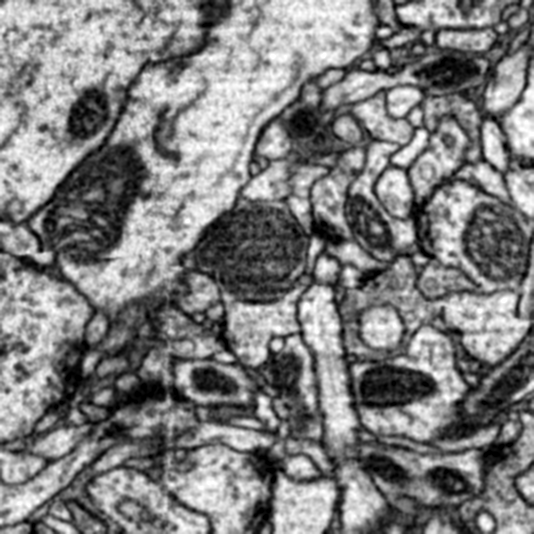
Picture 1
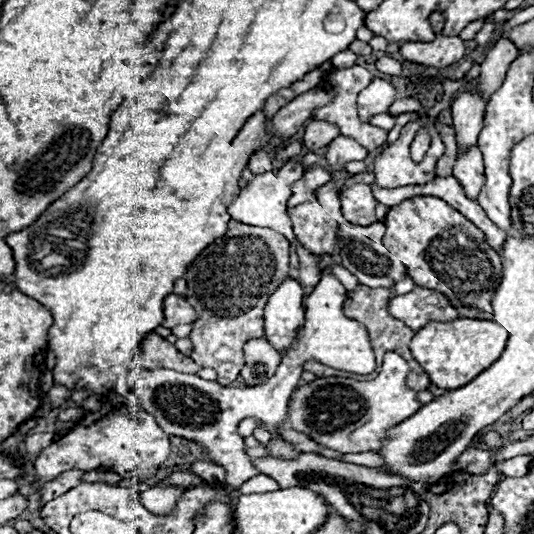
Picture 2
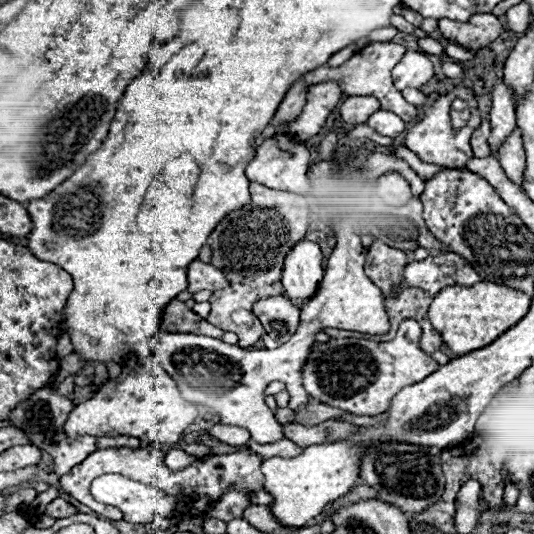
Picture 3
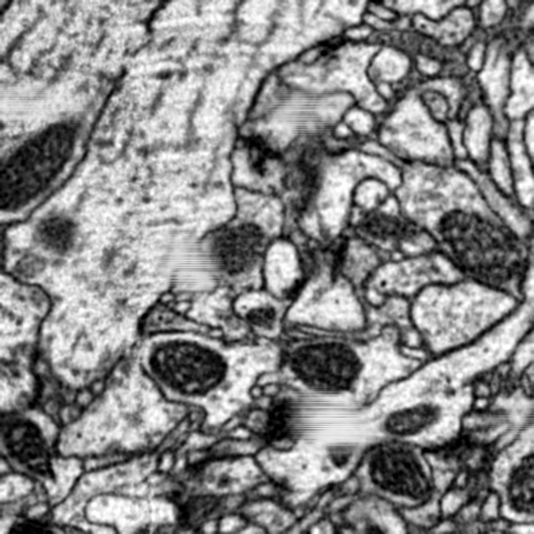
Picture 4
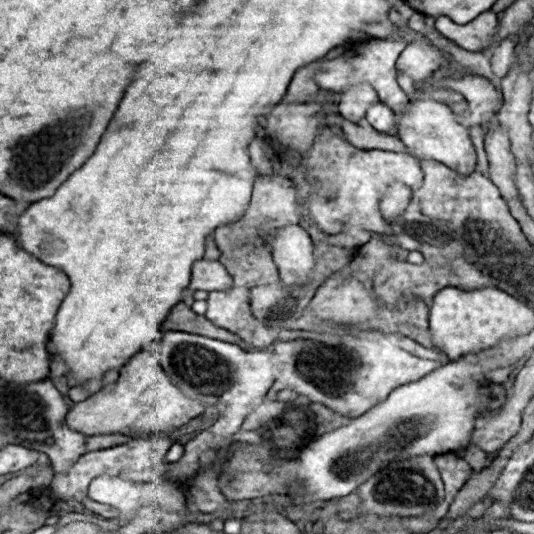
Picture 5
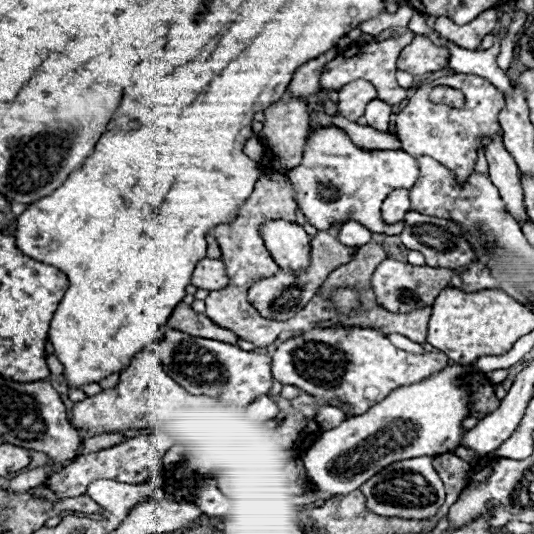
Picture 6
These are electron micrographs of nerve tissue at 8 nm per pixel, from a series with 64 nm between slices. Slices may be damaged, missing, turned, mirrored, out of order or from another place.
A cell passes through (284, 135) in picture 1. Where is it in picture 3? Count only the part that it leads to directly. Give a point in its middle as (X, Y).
(291, 108)

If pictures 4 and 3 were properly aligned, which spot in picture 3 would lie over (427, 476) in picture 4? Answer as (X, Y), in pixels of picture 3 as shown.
(436, 479)

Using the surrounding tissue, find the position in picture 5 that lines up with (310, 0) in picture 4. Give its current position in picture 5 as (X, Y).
(339, 0)

